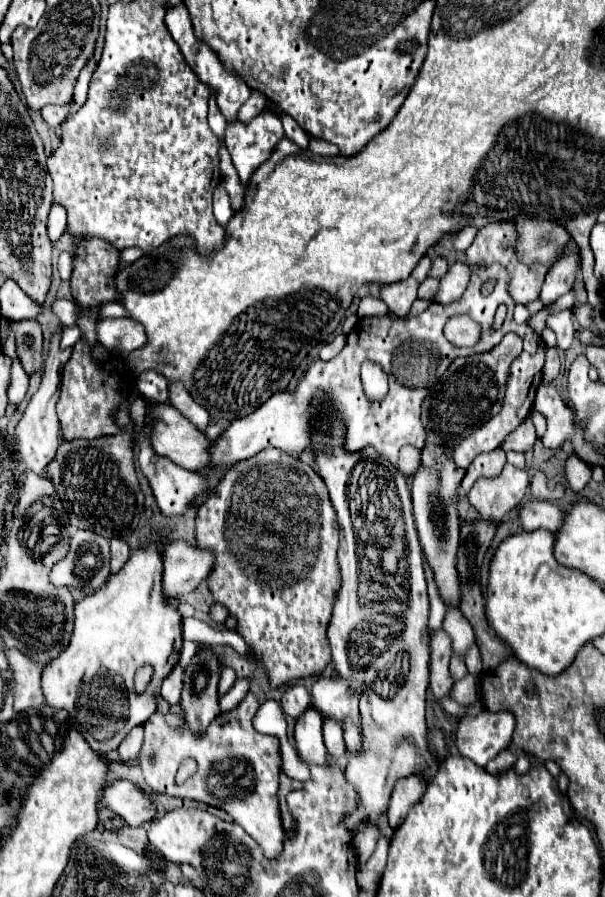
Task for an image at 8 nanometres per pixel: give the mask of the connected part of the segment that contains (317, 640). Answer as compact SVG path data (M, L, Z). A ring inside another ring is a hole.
M263 449L255 457L237 463L231 467L219 485L207 495L205 503L197 511L195 519L195 537L197 545L203 549L209 549L215 557L215 567L207 577L207 587L213 595L215 603L221 603L229 609L229 615L237 619L237 633L245 639L249 651L247 655L257 661L257 665L265 671L269 687L271 689L281 689L289 685L295 679L305 679L305 677L317 677L325 671L325 667L331 663L331 651L327 643L327 625L331 619L331 609L335 601L335 589L339 585L339 569L337 569L337 543L339 543L339 525L335 517L335 509L327 497L327 487L323 479L319 477L317 471L313 471L311 465L303 463L299 457L293 457L289 453L283 453L279 449Z

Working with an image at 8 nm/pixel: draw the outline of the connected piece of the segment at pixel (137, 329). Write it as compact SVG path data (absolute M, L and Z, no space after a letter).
M129 317L123 319L99 319L95 323L95 333L97 341L111 353L115 355L127 355L135 349L139 349L147 337L145 331L139 323L135 323Z

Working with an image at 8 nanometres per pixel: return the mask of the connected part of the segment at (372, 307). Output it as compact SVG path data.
M363 297L361 303L359 303L359 319L363 317L371 317L371 315L387 315L387 305L383 305L381 299L375 299L375 297Z

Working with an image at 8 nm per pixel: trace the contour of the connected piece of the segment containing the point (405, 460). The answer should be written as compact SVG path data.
M407 445L399 451L399 461L397 461L397 469L403 473L403 475L413 475L415 469L419 469L419 449Z

